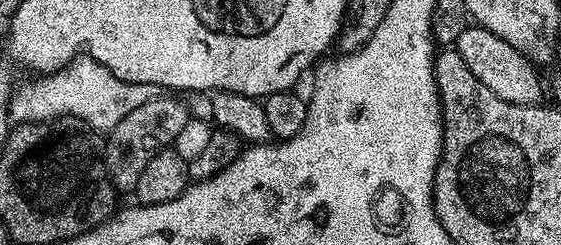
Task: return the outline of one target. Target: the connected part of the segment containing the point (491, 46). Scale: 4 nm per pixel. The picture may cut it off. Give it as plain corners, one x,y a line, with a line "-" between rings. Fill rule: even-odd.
475,24
466,26
454,48
477,80
483,82
498,98
516,105
532,106
541,101
539,98
542,92
544,94
544,86
541,86
535,72
526,67
527,57
487,28

